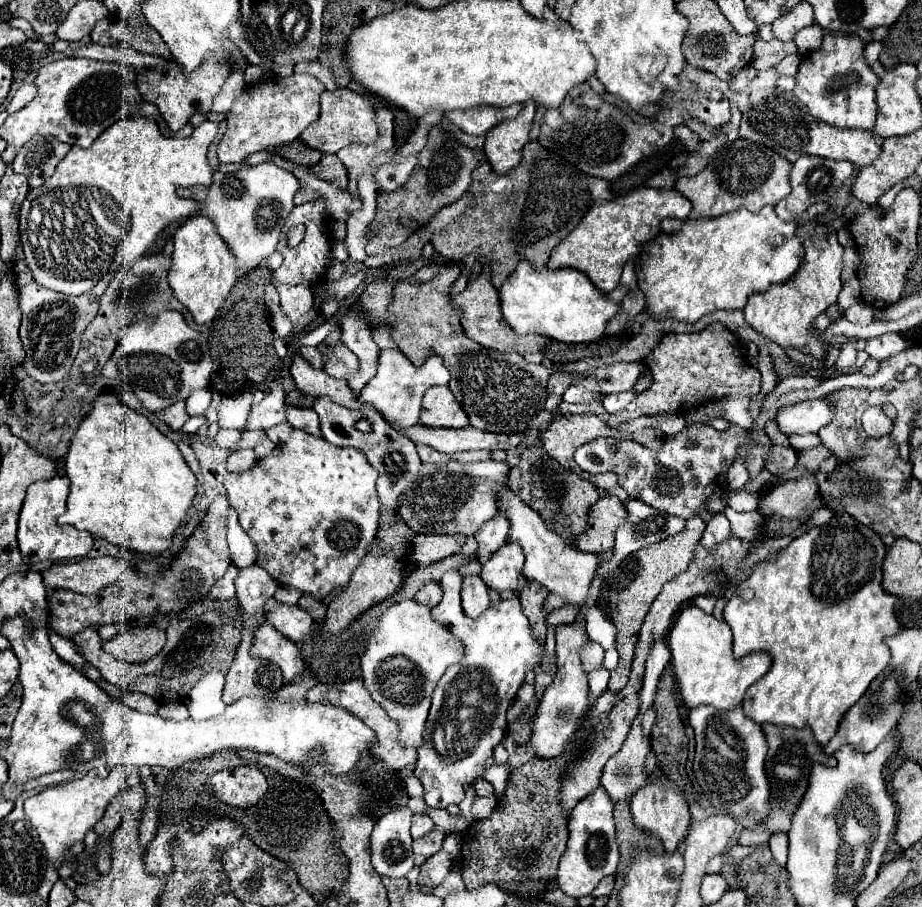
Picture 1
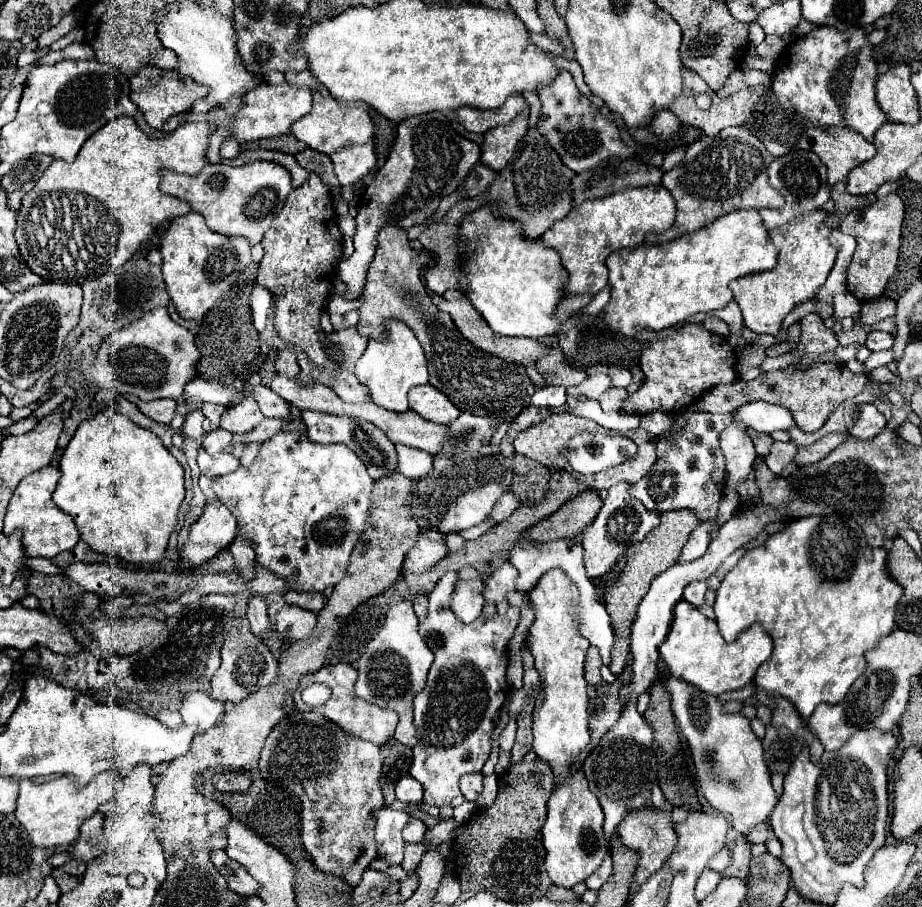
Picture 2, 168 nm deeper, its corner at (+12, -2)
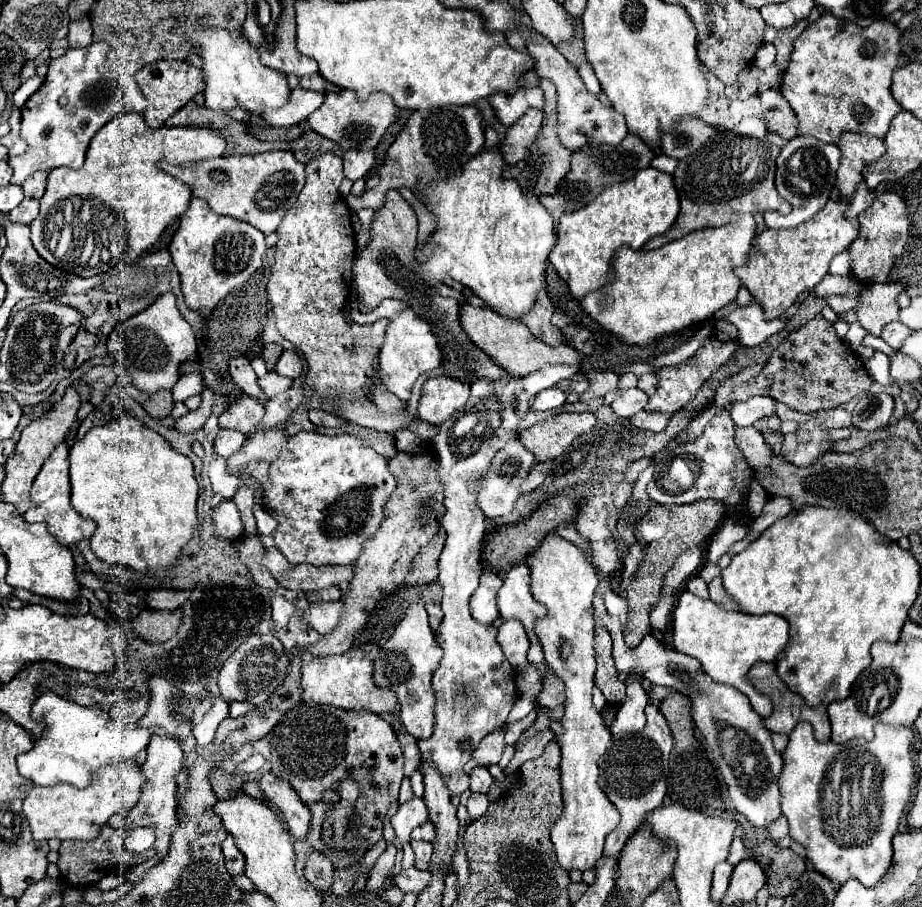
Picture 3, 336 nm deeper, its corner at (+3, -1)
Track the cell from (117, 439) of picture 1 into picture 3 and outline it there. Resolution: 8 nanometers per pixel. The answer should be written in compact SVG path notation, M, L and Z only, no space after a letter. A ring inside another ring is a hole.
M121 417L103 427L95 427L69 451L71 465L71 505L97 523L91 537L93 553L113 565L125 565L141 573L155 573L175 565L185 543L197 527L197 481L189 457L177 453L157 431L145 427L135 417Z

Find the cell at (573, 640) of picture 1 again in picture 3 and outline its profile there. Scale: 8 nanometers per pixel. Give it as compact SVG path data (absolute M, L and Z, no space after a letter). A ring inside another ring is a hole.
M549 533L539 541L537 549L527 555L527 565L531 569L531 593L539 603L545 603L545 607L547 607L547 617L537 621L535 633L541 639L541 647L545 651L545 659L547 659L549 667L555 671L557 677L563 679L565 695L567 695L565 715L561 719L563 735L559 739L559 747L561 747L561 789L563 789L565 807L563 807L563 813L561 813L559 821L555 823L555 827L551 831L551 841L555 845L555 853L557 853L557 859L559 859L561 867L565 867L567 871L571 871L571 869L585 871L585 869L595 867L595 861L603 855L603 843L605 843L607 833L613 831L619 823L617 807L605 797L603 789L597 783L597 775L599 775L597 761L605 755L605 751L609 749L609 743L611 743L611 733L609 733L607 725L603 723L599 711L595 711L593 703L591 703L591 691L593 691L593 685L595 685L593 683L595 655L593 655L593 611L591 611L593 605L591 605L591 601L593 601L593 591L599 583L599 577L597 577L595 569L589 565L589 561L585 559L583 551L575 543L559 537L557 533ZM563 641L571 643L571 655L567 659L563 659L561 653L559 653L559 645Z

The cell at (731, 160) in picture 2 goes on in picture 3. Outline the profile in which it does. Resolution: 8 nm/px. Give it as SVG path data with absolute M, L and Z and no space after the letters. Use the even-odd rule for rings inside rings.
M761 119L745 121L731 131L717 133L695 153L679 161L679 167L673 173L675 187L681 199L679 217L675 219L673 227L667 233L649 239L643 245L643 249L657 249L697 229L721 227L729 223L735 215L743 215L743 213L779 211L787 215L791 211L791 205L779 197L773 181L777 155L779 155L779 147L769 143L767 129Z

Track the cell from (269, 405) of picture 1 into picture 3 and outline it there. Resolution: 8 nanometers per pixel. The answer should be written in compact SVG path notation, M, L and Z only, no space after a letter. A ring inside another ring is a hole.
M243 397L231 403L231 407L219 415L219 427L221 429L237 429L245 435L249 435L253 431L253 427L263 419L265 415L265 407L261 403L257 403L255 399Z

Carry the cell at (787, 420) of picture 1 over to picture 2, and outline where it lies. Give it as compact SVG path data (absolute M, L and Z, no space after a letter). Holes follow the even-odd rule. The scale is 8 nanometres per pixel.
M752 402L740 406L734 416L738 416L740 424L746 428L754 428L756 432L766 432L772 434L776 430L790 430L796 426L792 412L784 406L768 404L768 402Z

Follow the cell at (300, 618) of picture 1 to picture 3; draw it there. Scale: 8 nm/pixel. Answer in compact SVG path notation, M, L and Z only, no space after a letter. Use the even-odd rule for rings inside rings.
M343 601L311 603L305 615L305 623L309 623L321 635L327 635L337 627L341 613L343 613Z

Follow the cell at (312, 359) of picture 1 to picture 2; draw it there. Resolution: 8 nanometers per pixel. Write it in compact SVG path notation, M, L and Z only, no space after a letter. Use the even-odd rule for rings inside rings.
M286 348L286 350L282 350L282 352L278 354L274 366L276 366L276 370L278 370L280 374L286 374L286 376L296 376L296 374L300 372L296 354L294 354L294 350L290 350L290 348Z

